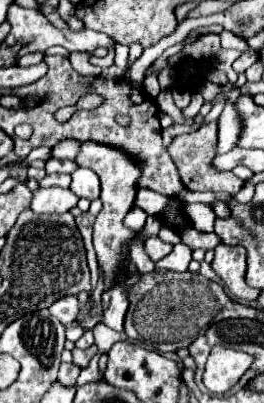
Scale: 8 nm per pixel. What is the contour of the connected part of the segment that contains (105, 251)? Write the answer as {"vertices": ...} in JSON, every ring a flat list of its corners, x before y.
{"vertices":[[97,142,81,144,81,150,79,150,77,158,75,158,75,164,91,168,99,176,99,180,101,180,103,208,97,214,97,220,93,224,93,246,95,246,95,252,97,252,97,262,99,262,101,274,105,276,105,290,109,290,117,282,119,272,137,274,137,268,135,268,133,260,129,256,121,258,121,250,123,250,125,244,129,244,135,238,135,232,123,224,123,218,131,210,135,194,137,194,139,168,137,168,137,164,133,160,123,158,121,150,113,150,109,146,101,146]]}

